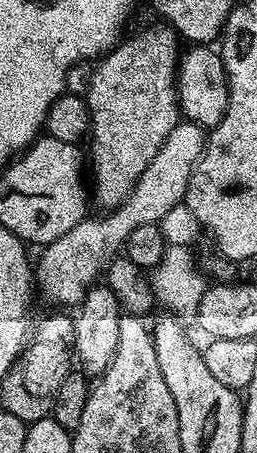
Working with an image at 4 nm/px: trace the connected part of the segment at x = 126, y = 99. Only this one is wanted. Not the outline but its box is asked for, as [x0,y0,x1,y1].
[84,26,180,209]

